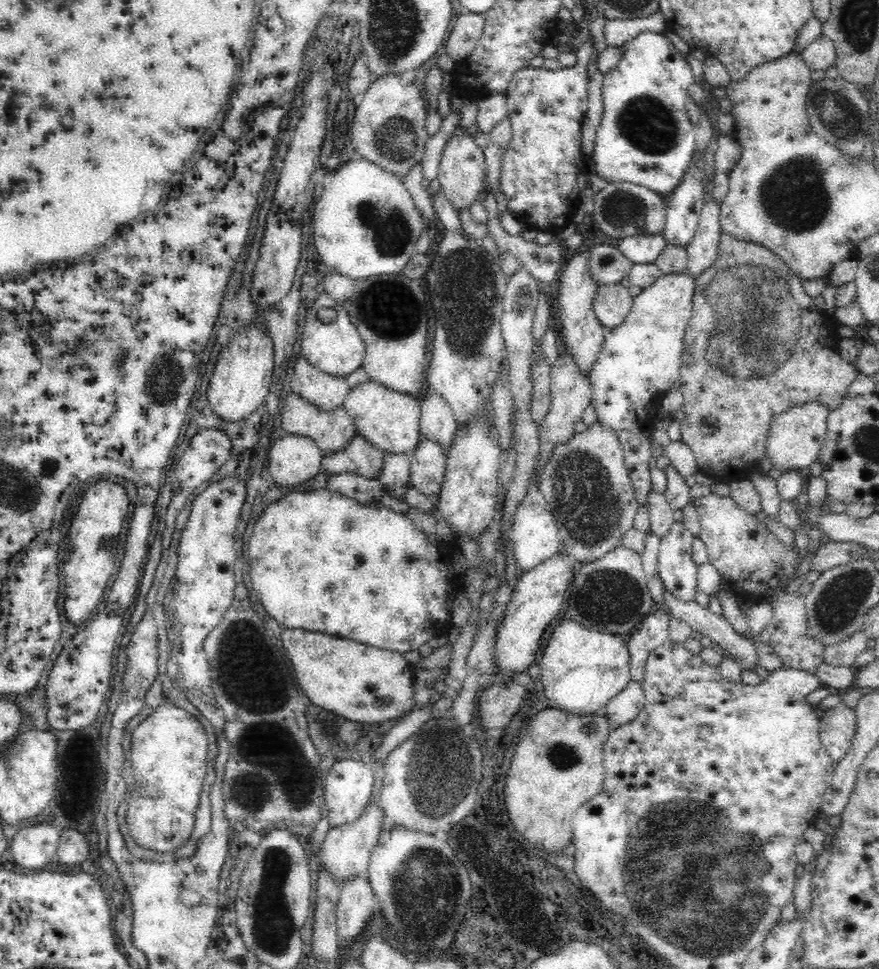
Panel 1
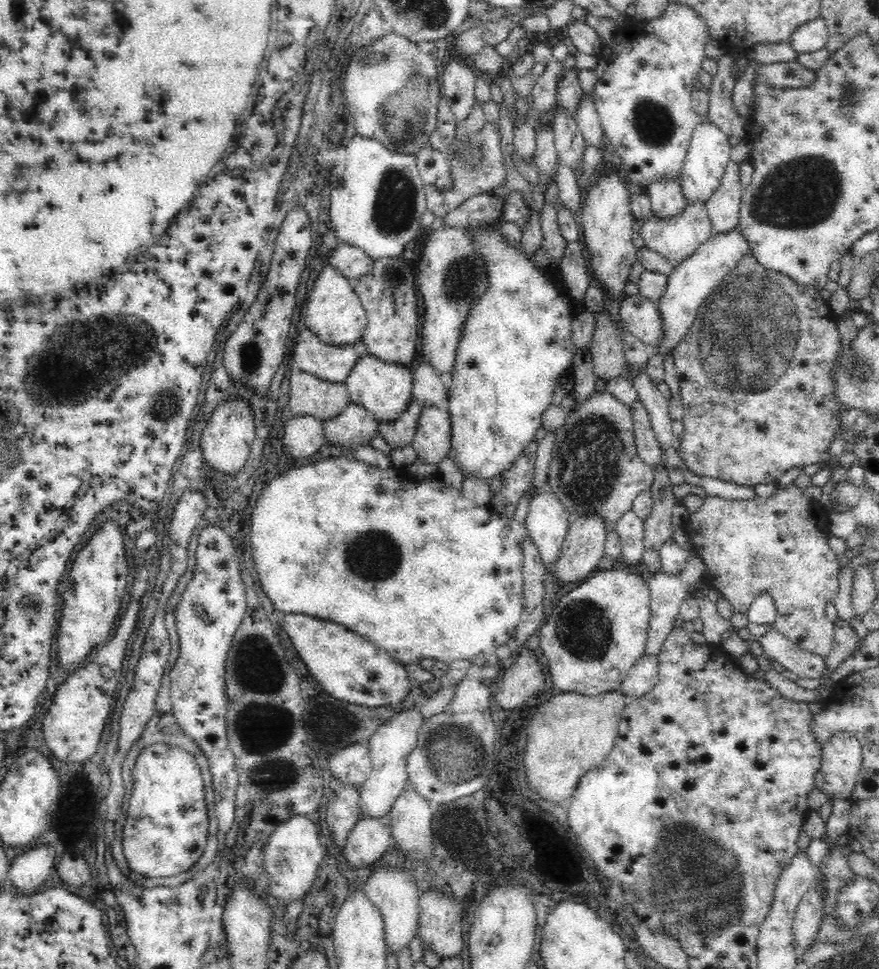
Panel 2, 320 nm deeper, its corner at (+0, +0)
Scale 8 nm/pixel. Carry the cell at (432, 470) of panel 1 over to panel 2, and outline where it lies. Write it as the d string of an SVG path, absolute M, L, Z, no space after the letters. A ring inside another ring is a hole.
M426 404L413 438L413 447L418 458L438 465L451 450L451 420L449 409Z

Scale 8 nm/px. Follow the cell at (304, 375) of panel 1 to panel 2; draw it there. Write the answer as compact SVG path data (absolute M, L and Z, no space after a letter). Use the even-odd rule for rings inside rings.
M308 328L302 330L298 337L290 356L292 365L327 382L345 383L350 370L359 360L352 345L324 343Z

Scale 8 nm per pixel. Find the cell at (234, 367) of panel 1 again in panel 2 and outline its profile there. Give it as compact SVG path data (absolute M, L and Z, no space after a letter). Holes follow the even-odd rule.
M242 398L220 403L202 432L204 464L210 466L210 470L216 470L216 473L220 473L224 477L228 477L228 474L236 474L238 470L242 470L242 466L250 454L255 432L252 409Z

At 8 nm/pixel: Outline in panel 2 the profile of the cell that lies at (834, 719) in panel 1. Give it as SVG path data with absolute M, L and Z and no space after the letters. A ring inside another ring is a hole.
M836 733L822 749L814 786L834 800L849 800L863 763L860 741L850 733Z

